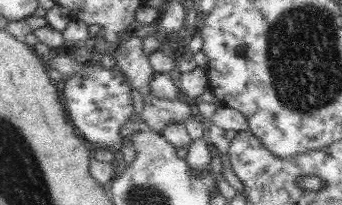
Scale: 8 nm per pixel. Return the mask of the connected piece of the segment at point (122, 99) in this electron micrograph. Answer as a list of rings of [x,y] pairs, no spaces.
[[[88,62],[82,72],[65,80],[61,88],[64,92],[64,107],[68,108],[69,118],[76,125],[77,131],[96,148],[122,150],[124,139],[120,130],[128,124],[128,119],[136,110],[132,104],[130,84],[120,68],[114,66],[107,70],[100,62]]]

